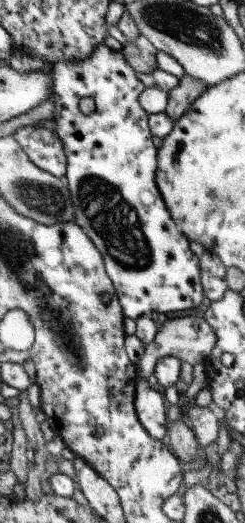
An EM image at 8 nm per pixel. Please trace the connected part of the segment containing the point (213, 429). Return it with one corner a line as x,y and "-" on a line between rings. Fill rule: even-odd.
183,400
183,406
185,408
183,412
186,412
186,414
188,415
189,418
188,426
191,427
197,442
203,447
206,447
207,444
210,444
211,442
215,442
217,437
216,434
218,432
218,427
220,424
216,419
216,416
212,413
214,411
213,405
198,407
197,405
194,404
193,401
192,403
190,403
190,408
186,409
185,404
186,404
185,400

